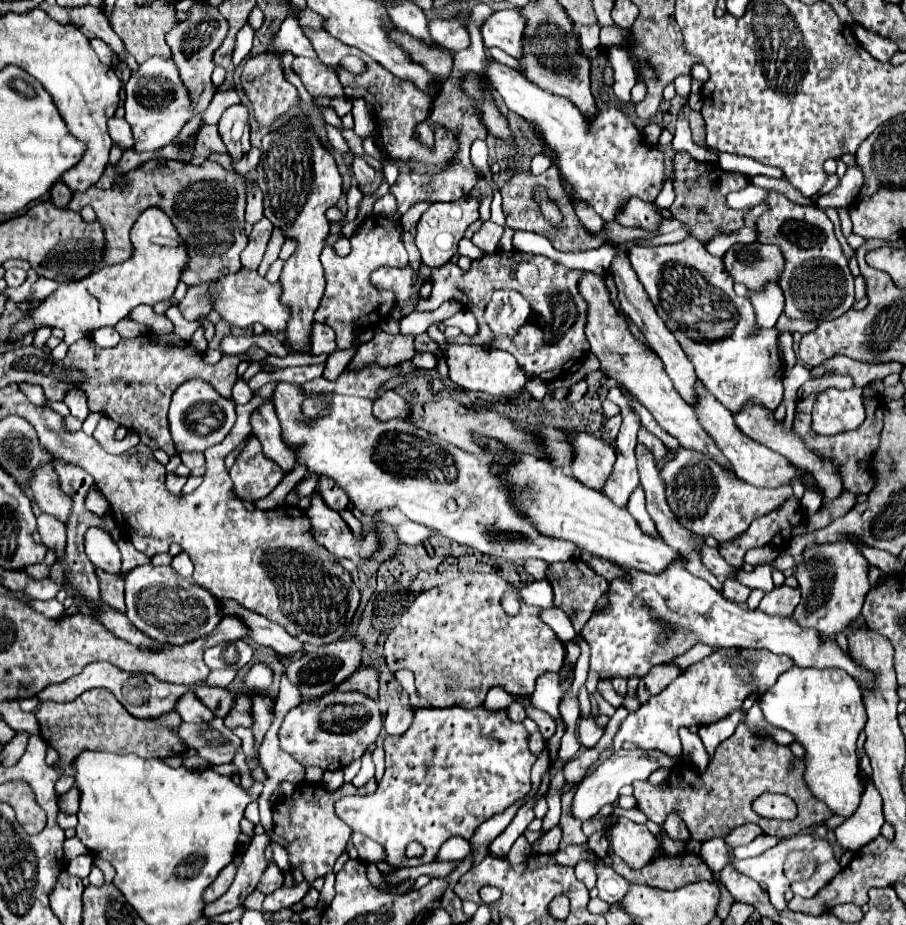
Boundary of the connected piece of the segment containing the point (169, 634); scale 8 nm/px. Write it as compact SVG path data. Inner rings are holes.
M143 564L133 568L123 576L125 580L125 602L127 602L127 618L147 636L159 640L161 644L181 646L203 638L215 630L215 626L225 618L225 612L207 592L197 586L191 578L179 576L171 566L153 566Z

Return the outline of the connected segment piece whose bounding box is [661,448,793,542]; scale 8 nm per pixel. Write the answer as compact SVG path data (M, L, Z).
M679 448L677 456L661 468L661 476L667 482L667 502L679 522L687 530L699 536L711 536L717 542L737 538L749 528L755 518L781 508L793 496L791 486L775 490L755 488L719 468L719 464L715 464L707 456L701 456L701 452L685 448Z

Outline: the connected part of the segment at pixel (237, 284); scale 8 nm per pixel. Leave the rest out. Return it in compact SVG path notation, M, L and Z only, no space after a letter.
M241 268L241 272L237 274L219 278L217 286L213 288L215 310L229 324L247 328L259 322L265 326L265 330L271 332L283 332L283 328L287 328L287 320L291 318L291 312L287 312L287 306L279 300L279 296L281 296L281 282L271 284L267 278L259 276L257 270L249 270L249 268Z

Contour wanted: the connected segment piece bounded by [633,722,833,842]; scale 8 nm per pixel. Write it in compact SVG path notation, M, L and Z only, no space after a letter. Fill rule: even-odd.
M743 722L737 726L735 734L727 738L711 756L709 766L703 774L697 774L687 762L677 770L671 772L661 784L651 784L649 780L637 780L633 784L633 796L637 798L637 808L653 822L663 824L671 812L677 812L679 818L687 824L691 832L691 840L709 840L709 838L723 838L729 830L753 822L761 826L761 830L769 836L795 836L801 830L821 824L829 820L833 812L811 796L807 782L803 778L805 762L803 758L795 758L788 746L771 744L771 740L759 740L759 736L751 736ZM763 792L781 792L795 800L799 814L795 820L767 820L753 812L751 802L761 796Z

